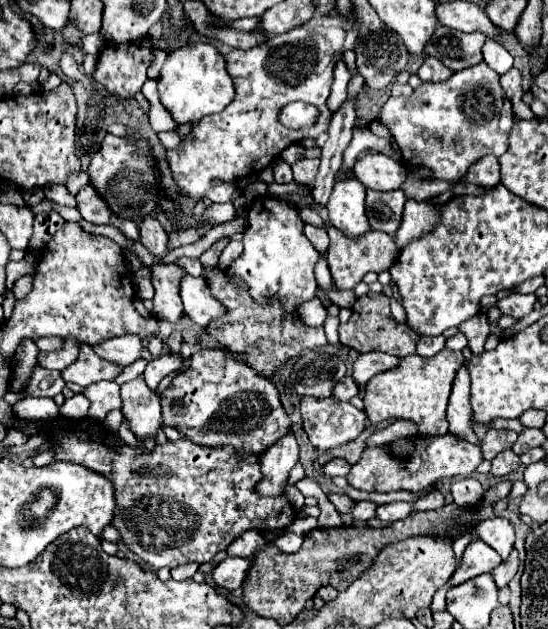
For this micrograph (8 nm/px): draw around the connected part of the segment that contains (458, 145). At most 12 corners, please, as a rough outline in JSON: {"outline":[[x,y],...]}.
{"outline":[[481,62],[389,98],[407,166],[457,182],[507,150],[513,110]]}

